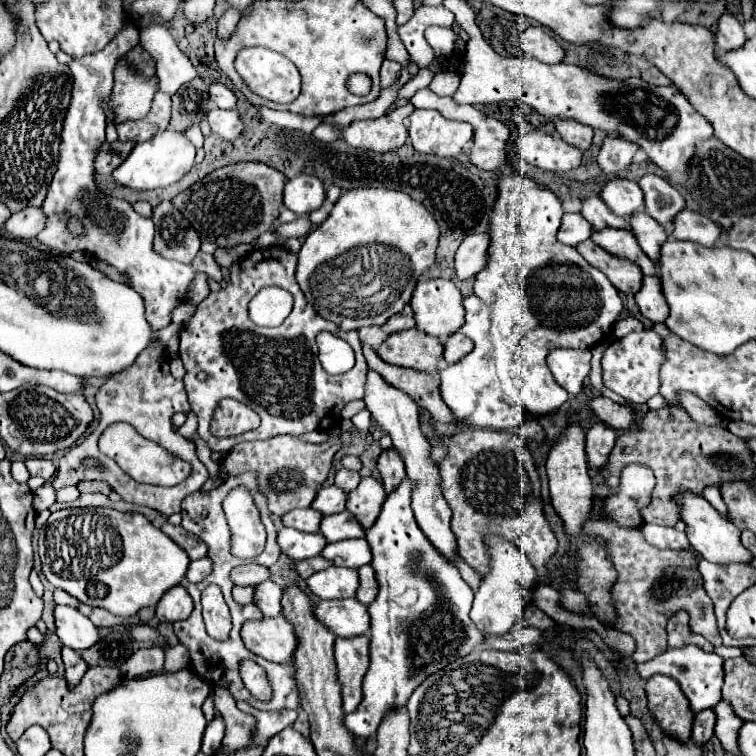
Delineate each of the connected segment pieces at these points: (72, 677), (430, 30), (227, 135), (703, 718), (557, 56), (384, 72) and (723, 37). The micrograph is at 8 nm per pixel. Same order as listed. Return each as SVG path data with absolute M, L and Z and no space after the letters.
M62 648L62 660L64 660L64 666L66 666L66 682L68 682L68 688L74 688L80 684L80 678L86 674L88 670L88 664L82 660L82 656L76 652L76 650L70 650L70 648Z
M428 26L426 28L426 40L434 48L438 58L446 58L454 52L454 44L458 40L458 32L454 32L448 26Z
M216 108L216 110L208 112L208 122L212 126L212 132L224 140L236 140L244 132L244 122L240 120L238 110Z
M706 708L694 716L692 724L692 740L696 744L704 744L714 736L714 726L716 726L716 712L714 708Z
M526 28L522 34L522 50L544 64L558 64L564 58L564 48L544 28Z
M384 60L382 68L380 68L380 84L382 88L388 88L392 84L396 84L400 78L400 64L392 62L392 60Z
M724 14L718 22L718 30L716 30L716 44L720 48L720 52L732 52L732 50L738 50L742 48L746 42L746 34L740 26L740 22L730 16L730 14Z

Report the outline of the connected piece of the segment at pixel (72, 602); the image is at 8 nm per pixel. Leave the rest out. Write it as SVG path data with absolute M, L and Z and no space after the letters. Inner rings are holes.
M55 589L53 594L54 601L58 605L68 605L73 608L78 607L78 601L76 598L69 595L67 592L61 590L61 589Z

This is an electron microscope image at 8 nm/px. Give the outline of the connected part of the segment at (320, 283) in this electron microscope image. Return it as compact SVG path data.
M352 188L340 196L328 218L314 228L298 252L298 284L308 304L344 330L382 326L412 298L418 276L436 260L440 226L412 196L378 188Z

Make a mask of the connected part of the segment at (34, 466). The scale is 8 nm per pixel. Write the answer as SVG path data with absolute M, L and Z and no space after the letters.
M28 458L28 460L24 460L24 464L26 464L30 476L42 476L44 480L50 480L56 474L54 464L44 458Z

